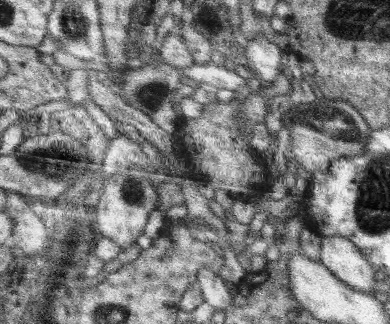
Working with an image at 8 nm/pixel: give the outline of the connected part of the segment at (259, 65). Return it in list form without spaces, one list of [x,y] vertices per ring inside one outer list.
[[[255,36],[244,41],[245,56],[255,68],[258,78],[274,82],[284,67],[284,50],[269,42],[265,36]]]

